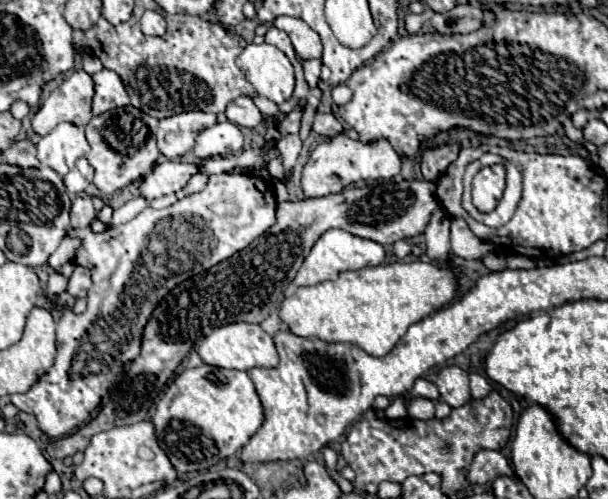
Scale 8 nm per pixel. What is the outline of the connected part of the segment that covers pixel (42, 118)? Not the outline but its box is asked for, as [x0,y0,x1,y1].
[32,70,92,136]

